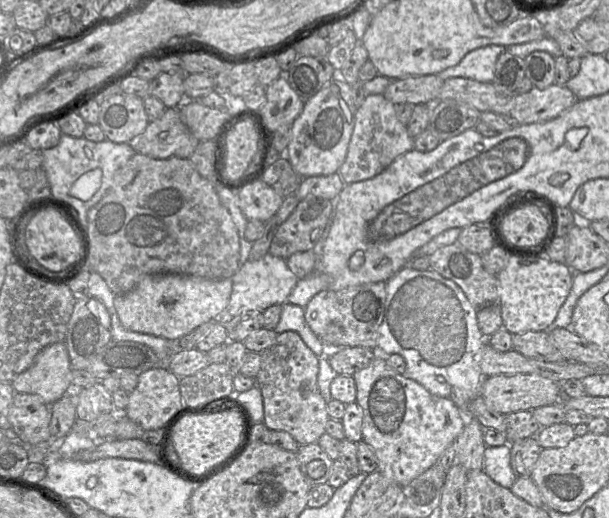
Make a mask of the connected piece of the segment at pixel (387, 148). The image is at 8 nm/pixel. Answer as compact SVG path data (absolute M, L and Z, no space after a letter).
M369 94L356 109L348 151L338 173L345 184L364 181L376 176L397 157L412 149L414 149L414 138L408 133L407 125L397 118L395 105L383 94Z

